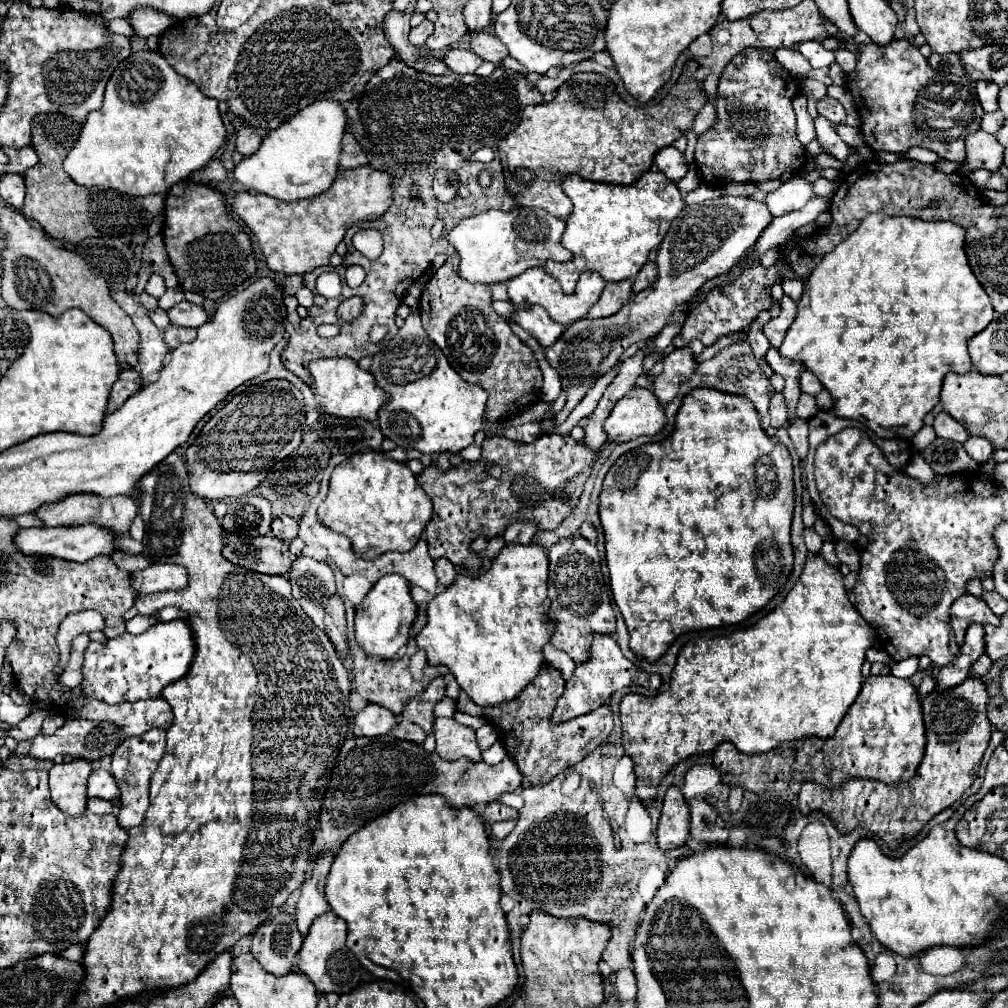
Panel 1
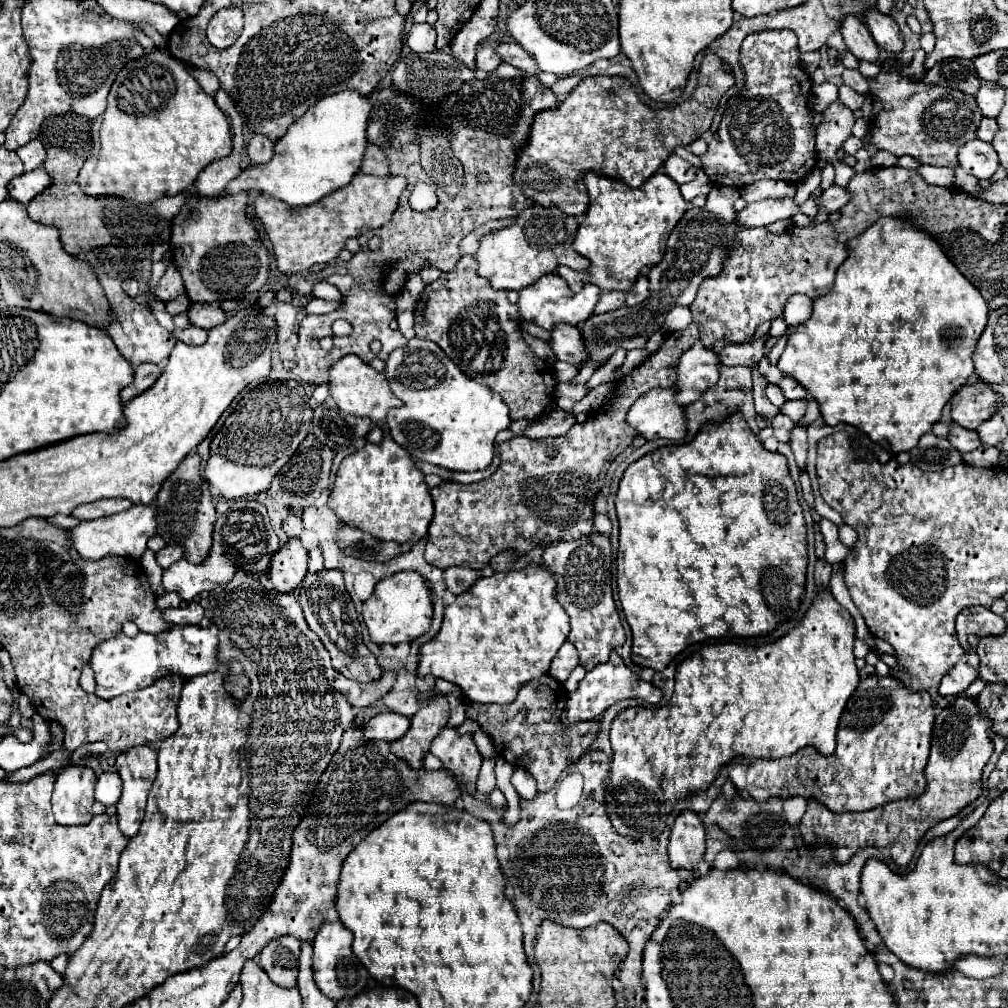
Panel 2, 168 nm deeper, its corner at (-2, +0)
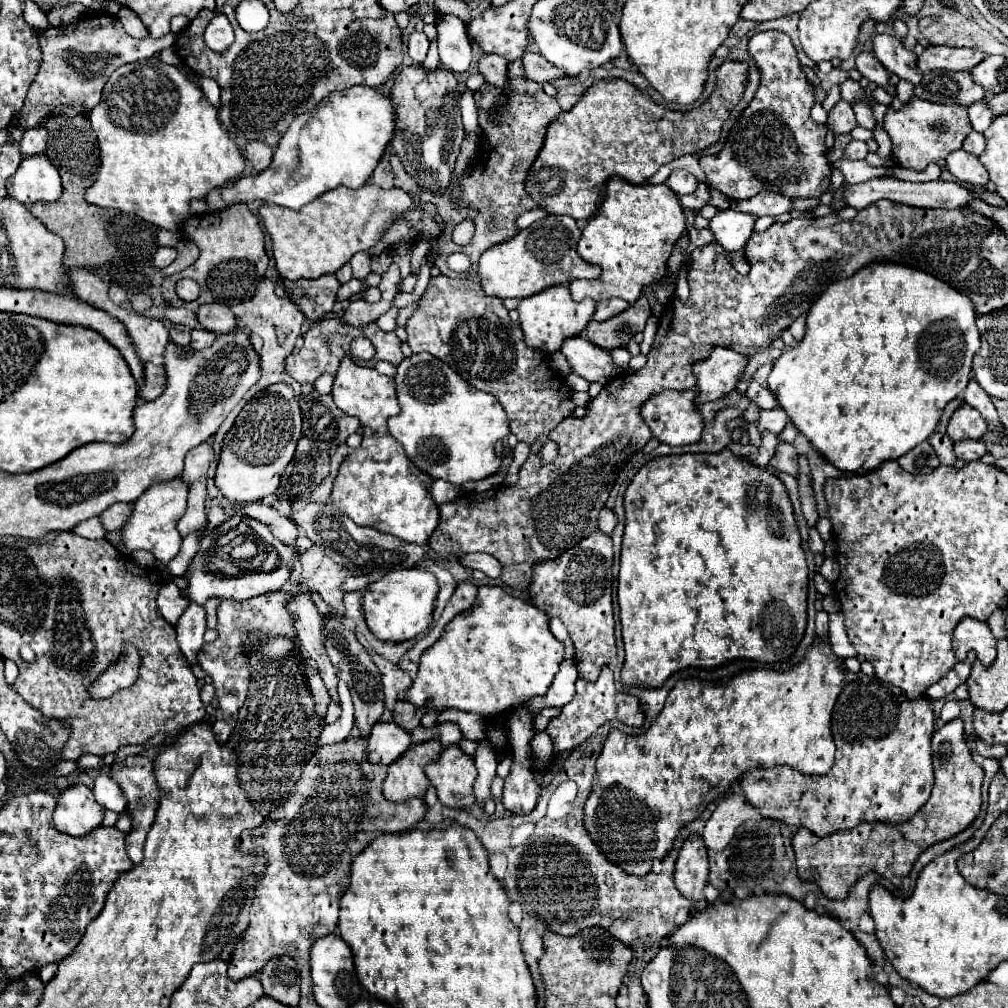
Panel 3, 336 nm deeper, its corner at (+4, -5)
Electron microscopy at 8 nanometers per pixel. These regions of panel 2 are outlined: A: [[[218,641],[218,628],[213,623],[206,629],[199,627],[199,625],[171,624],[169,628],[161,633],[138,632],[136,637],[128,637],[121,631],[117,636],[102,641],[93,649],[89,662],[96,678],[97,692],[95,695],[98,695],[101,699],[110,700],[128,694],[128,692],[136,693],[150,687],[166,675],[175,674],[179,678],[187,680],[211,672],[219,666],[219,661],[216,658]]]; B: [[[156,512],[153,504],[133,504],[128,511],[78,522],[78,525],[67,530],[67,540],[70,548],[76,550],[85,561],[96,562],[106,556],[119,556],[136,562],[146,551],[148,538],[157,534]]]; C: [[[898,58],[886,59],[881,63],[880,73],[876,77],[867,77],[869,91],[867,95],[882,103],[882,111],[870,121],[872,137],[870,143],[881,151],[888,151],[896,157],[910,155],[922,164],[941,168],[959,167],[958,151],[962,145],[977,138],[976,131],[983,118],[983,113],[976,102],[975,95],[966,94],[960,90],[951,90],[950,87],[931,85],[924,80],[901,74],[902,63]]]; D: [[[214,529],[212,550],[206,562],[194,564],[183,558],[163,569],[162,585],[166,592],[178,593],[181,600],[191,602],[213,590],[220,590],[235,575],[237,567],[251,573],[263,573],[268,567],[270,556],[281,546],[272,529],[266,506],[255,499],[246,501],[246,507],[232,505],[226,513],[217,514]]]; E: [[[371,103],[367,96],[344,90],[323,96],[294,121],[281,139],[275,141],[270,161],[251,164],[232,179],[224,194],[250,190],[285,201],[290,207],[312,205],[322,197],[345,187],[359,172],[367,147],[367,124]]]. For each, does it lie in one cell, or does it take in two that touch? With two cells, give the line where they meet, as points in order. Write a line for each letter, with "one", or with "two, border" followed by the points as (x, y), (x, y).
A: one
B: one
C: one
D: one
E: one

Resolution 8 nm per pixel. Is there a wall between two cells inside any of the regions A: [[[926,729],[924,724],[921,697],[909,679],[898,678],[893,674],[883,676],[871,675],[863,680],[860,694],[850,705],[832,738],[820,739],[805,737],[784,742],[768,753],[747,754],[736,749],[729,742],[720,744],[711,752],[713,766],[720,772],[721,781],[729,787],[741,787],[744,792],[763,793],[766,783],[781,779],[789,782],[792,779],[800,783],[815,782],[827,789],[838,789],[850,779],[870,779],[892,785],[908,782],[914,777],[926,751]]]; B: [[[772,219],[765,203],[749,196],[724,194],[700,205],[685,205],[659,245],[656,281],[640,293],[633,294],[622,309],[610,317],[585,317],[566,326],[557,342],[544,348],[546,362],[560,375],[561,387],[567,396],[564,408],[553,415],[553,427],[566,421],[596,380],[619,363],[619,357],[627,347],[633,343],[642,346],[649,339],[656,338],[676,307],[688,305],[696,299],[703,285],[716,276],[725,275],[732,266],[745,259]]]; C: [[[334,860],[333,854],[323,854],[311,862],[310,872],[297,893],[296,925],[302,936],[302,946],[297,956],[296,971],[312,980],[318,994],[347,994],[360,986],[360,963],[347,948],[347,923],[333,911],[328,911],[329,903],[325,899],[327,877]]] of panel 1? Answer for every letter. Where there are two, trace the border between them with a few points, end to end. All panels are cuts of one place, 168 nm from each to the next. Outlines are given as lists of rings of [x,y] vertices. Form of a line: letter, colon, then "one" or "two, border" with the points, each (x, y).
A: one
B: one
C: two, border (328, 911), (321, 914), (311, 923), (303, 940)

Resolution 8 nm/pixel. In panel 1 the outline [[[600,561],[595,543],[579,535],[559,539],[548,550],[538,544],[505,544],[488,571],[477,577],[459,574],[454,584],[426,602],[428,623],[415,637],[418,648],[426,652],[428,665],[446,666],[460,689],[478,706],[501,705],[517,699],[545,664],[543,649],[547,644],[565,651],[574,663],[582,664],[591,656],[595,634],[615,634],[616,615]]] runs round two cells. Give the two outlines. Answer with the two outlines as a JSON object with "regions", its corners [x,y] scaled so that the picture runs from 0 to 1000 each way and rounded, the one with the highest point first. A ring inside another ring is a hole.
{"regions":[[[[572,531],[555,535],[543,546],[543,553],[543,589],[547,596],[545,611],[551,619],[547,640],[561,646],[571,659],[583,657],[589,630],[609,630],[611,627],[611,610],[603,591],[605,582],[597,569],[595,549],[590,539]]],[[[501,540],[487,561],[484,566],[474,568],[473,572],[453,570],[450,579],[424,596],[425,618],[412,632],[415,643],[423,647],[424,659],[442,661],[456,684],[474,700],[497,699],[513,693],[541,659],[539,644],[547,639],[551,628],[550,615],[545,611],[543,546],[534,540]]]]}

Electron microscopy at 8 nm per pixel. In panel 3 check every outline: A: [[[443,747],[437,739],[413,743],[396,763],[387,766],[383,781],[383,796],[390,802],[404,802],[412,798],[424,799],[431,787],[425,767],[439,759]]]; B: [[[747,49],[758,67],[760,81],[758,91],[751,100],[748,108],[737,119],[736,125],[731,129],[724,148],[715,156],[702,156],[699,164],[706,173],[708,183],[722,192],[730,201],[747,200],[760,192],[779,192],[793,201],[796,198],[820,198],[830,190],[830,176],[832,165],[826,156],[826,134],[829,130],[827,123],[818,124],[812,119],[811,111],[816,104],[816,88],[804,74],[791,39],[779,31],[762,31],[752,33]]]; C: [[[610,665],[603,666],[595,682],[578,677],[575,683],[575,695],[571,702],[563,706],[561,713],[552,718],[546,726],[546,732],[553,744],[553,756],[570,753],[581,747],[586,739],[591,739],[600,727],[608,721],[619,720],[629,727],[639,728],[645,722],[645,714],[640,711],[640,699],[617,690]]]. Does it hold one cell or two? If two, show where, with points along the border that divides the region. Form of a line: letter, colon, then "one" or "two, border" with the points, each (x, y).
A: one
B: one
C: one

